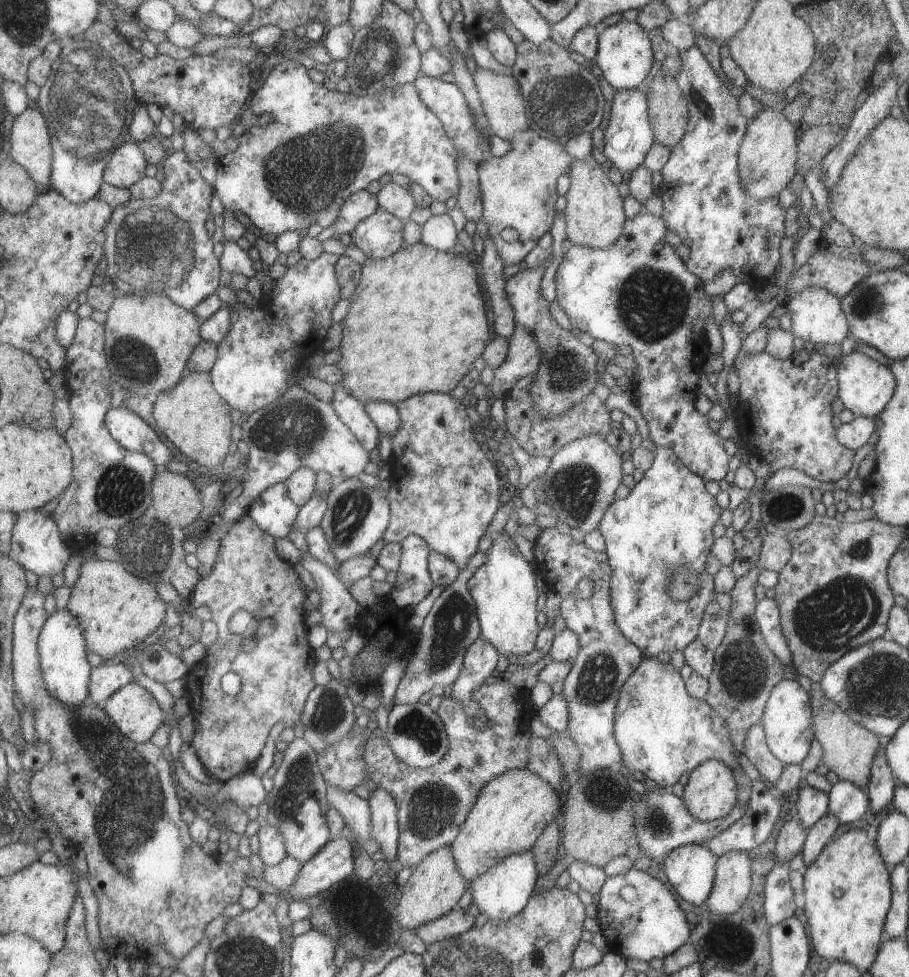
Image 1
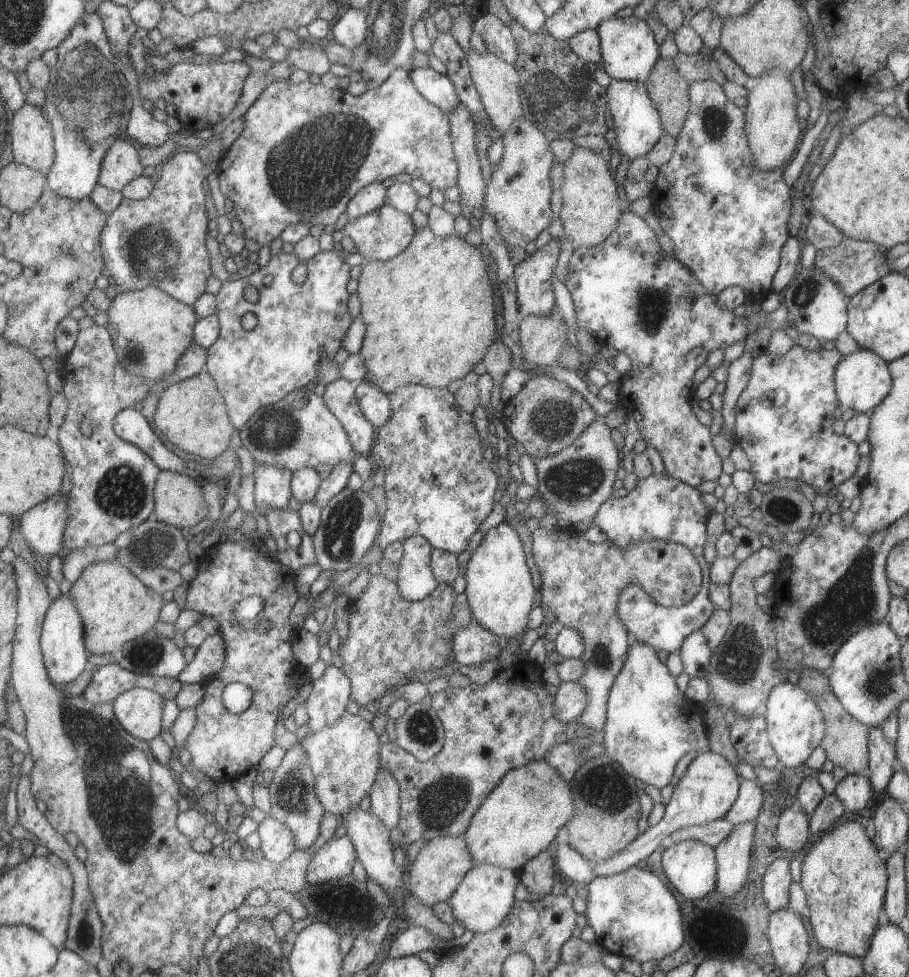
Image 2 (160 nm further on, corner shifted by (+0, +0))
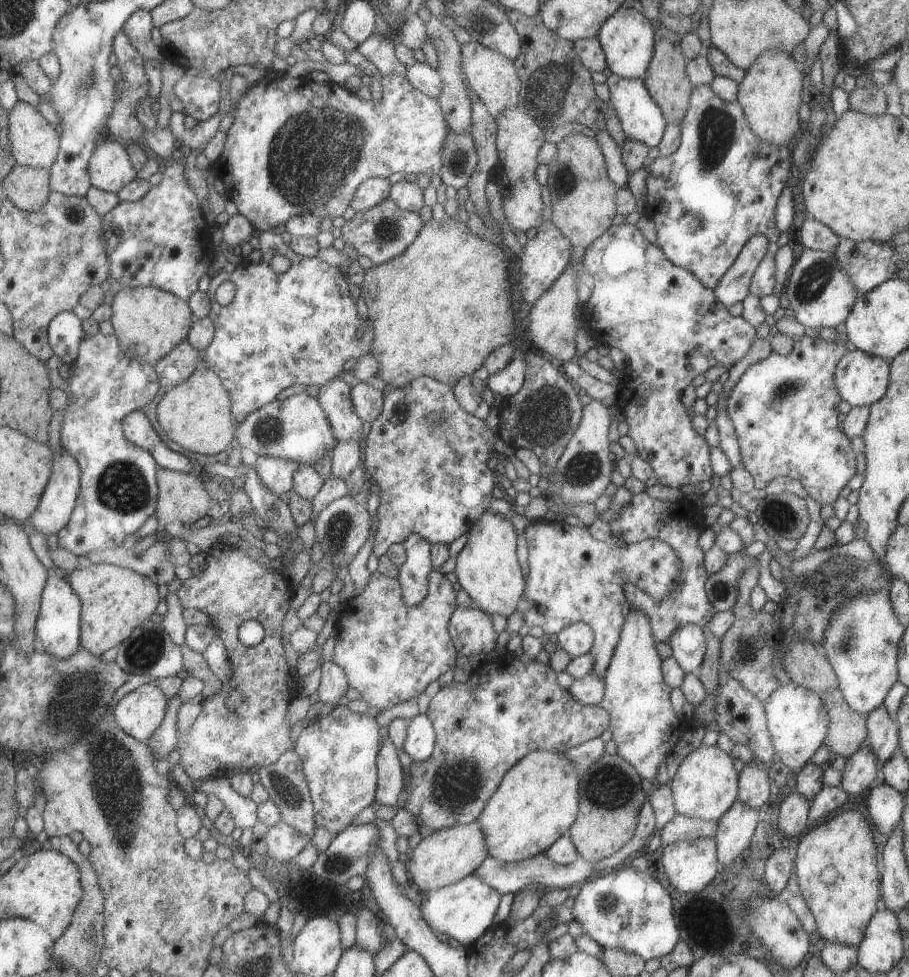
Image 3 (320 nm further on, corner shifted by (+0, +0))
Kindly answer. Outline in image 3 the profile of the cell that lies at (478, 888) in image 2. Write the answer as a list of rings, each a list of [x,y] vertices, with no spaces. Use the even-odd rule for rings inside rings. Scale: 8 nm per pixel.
[[[467,875],[450,885],[435,890],[420,891],[418,907],[425,924],[435,934],[446,934],[457,940],[466,949],[479,935],[493,926],[493,915],[497,910],[501,895],[475,875]]]

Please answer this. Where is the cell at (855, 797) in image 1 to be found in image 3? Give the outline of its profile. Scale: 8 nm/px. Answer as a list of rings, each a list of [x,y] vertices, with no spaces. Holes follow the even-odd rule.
[[[866,742],[850,757],[846,758],[842,769],[841,788],[850,796],[865,792],[875,778],[877,757]]]

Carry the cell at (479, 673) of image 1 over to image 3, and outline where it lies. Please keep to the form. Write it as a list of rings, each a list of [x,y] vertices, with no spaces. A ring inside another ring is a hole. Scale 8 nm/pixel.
[[[457,606],[448,620],[448,633],[455,650],[473,663],[495,648],[496,634],[491,617],[479,607]]]

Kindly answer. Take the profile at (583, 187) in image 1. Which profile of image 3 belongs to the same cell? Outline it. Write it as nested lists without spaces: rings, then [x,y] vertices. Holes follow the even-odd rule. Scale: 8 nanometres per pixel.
[[[571,133],[563,137],[561,141],[554,144],[557,152],[555,158],[546,164],[547,171],[546,186],[551,196],[551,217],[550,221],[557,227],[557,230],[570,242],[571,248],[577,254],[583,253],[604,230],[611,225],[611,219],[619,212],[616,208],[616,186],[607,176],[605,161],[594,138],[585,134]]]

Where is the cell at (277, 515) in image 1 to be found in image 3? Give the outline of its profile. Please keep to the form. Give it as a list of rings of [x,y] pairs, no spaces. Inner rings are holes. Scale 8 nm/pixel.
[[[260,455],[254,465],[263,482],[278,495],[289,494],[294,488],[294,474],[301,466],[297,461],[271,455]]]

